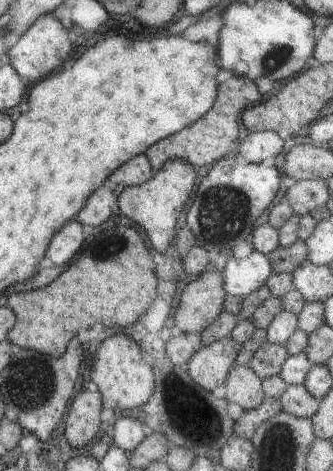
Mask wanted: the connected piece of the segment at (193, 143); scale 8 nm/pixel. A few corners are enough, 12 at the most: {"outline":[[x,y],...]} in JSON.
{"outline":[[249,79],[218,84],[197,121],[144,151],[152,175],[173,158],[215,163],[237,139],[239,113],[263,98]]}

